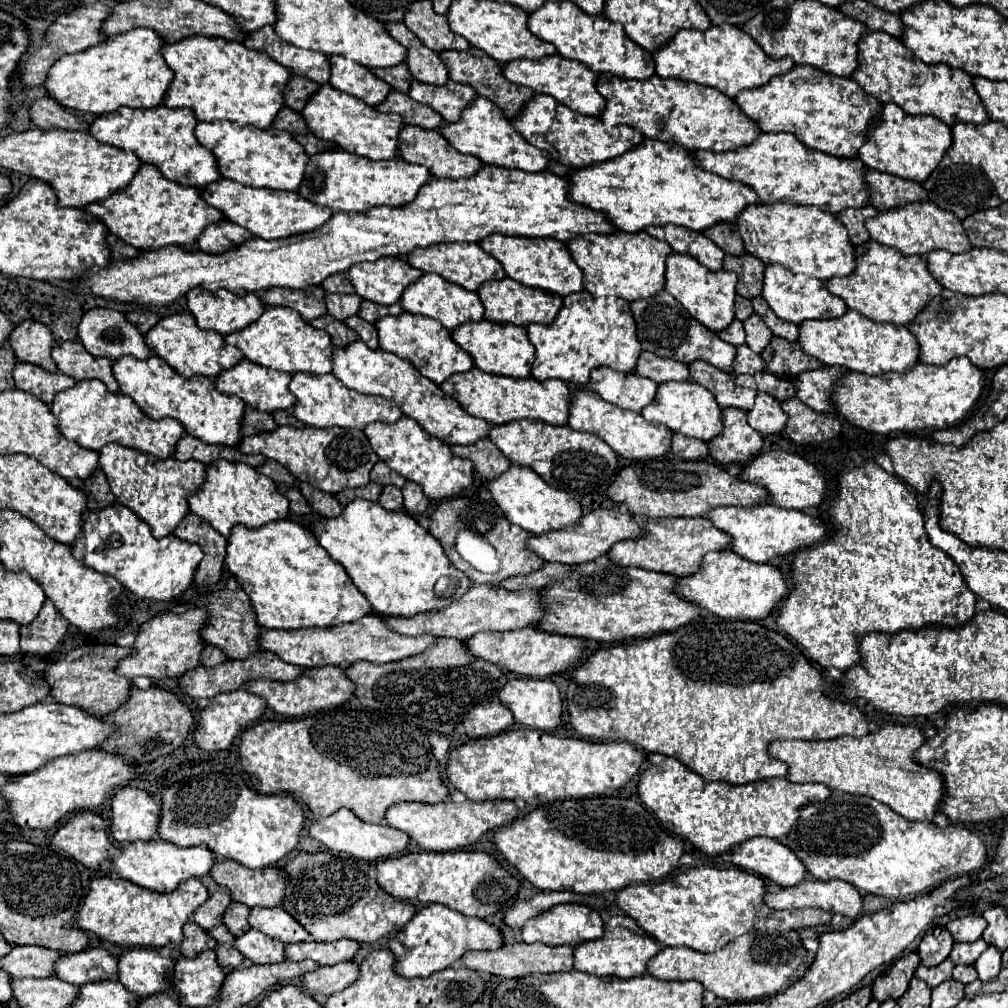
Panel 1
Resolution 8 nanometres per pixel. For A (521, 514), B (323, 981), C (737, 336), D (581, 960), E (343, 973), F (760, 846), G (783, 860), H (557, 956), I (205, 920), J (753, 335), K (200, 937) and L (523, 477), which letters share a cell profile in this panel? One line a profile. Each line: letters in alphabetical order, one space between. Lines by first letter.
A L
B E
C
D
F G
H
I
J
K

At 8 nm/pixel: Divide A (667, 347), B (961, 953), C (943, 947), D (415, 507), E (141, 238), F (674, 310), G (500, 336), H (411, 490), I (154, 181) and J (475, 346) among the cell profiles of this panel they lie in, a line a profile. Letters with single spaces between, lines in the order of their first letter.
A F
B
C
D H
E I
G J

